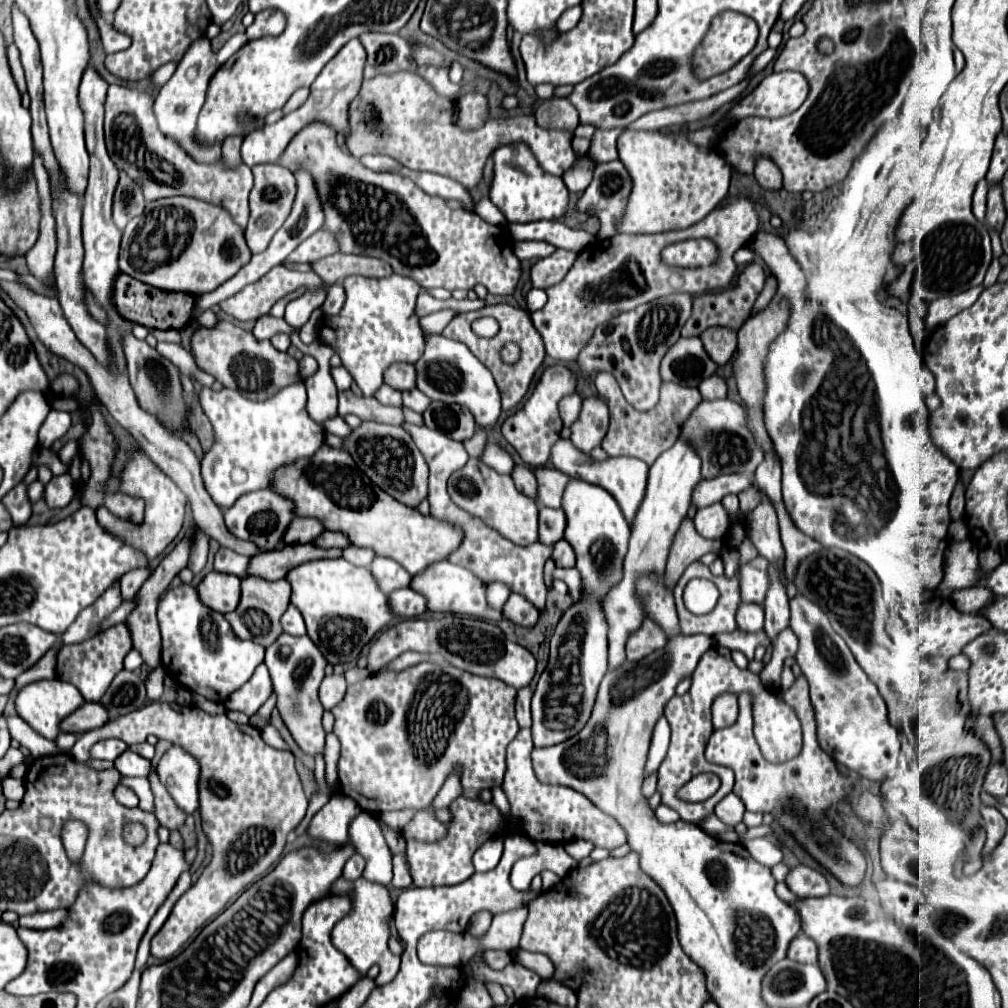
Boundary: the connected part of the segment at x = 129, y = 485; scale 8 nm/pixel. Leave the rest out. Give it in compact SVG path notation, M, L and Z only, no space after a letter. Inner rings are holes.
M137 451L133 453L127 469L121 475L121 491L133 497L143 497L145 499L145 521L141 525L133 525L129 521L117 519L115 515L111 515L105 507L99 507L97 513L97 521L101 523L101 527L105 527L105 531L109 531L111 535L121 535L127 539L129 547L137 547L137 551L145 551L145 557L151 561L153 557L157 557L159 553L163 553L163 549L177 537L177 533L181 531L183 525L183 515L185 515L185 505L187 505L187 497L185 493L157 467L151 463L151 459L143 453Z

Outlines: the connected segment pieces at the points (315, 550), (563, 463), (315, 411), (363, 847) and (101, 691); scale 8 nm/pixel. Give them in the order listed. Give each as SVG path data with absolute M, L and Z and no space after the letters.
M313 543L305 545L285 545L281 551L267 551L255 555L249 561L249 573L257 575L265 581L277 581L289 573L289 569L313 561L313 559L337 559L341 557L343 549L321 549Z
M559 439L553 449L551 449L551 463L563 471L569 477L575 479L583 479L589 481L593 485L601 485L603 489L607 489L615 501L619 503L625 519L631 523L641 499L645 495L645 485L647 485L647 473L649 473L649 465L643 463L641 459L633 459L633 457L607 457L605 461L593 461L591 455L585 455L583 451L577 451L577 447L573 447L573 443L569 443L569 439Z
M317 339L307 347L303 345L301 351L311 353L319 361L319 371L311 379L305 379L307 413L315 423L325 423L337 415L337 387L329 375L329 359L333 357L333 351L329 351L325 343L317 343Z
M361 811L349 827L349 839L351 839L353 847L357 849L357 853L363 855L367 861L363 877L367 881L389 885L391 877L393 877L391 851L385 843L385 837L383 837L377 821L369 813Z
M123 623L115 625L99 633L97 637L87 639L85 643L63 645L57 655L57 675L61 681L73 683L81 691L85 701L99 701L105 695L107 687L111 685L113 677L123 669L123 659L131 649L133 645L131 645L129 629Z

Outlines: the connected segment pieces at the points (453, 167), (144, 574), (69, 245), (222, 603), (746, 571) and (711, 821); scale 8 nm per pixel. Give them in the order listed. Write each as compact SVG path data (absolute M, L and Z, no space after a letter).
M399 71L393 75L377 75L375 79L363 81L363 87L359 91L359 95L353 99L351 107L349 107L349 141L347 147L351 151L353 157L363 157L369 153L383 153L389 155L393 159L397 159L403 167L413 169L413 171L431 171L431 173L439 173L445 177L451 177L455 181L459 181L461 185L465 185L467 189L473 189L479 185L479 181L483 179L483 167L489 159L489 155L505 143L513 143L513 141L525 141L533 155L537 157L539 165L553 175L563 175L577 159L575 151L571 149L571 135L565 131L547 131L541 129L535 123L535 117L513 117L513 119L489 119L485 123L485 127L475 129L475 131L463 131L453 123L453 107L455 101L453 99L445 99L439 97L433 87L421 79L417 73L409 73L409 71Z
M139 567L137 571L129 571L129 575L123 575L121 577L123 599L133 599L149 575L151 575L151 567Z
M65 183L57 197L53 199L53 215L57 221L57 255L55 255L55 285L57 285L57 299L69 321L71 329L75 331L77 339L95 355L95 359L103 365L109 359L109 347L105 347L105 327L91 319L85 303L83 303L83 281L81 281L81 259L83 259L83 241L81 241L81 197L67 191Z
M211 571L197 585L197 593L201 603L217 613L229 613L237 607L241 597L241 579L237 575L225 575Z
M757 555L757 559L751 559L747 565L741 565L739 587L741 587L741 599L745 603L761 605L765 601L765 593L769 587L767 565L769 561L763 555Z
M712 813L706 819L704 819L700 826L709 834L718 834L721 831L728 831L729 829L725 828L725 824L717 818L717 816Z

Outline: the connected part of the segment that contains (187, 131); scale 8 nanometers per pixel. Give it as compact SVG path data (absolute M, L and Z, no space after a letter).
M237 33L233 35L217 53L211 51L209 39L199 39L195 41L189 51L185 53L183 61L177 65L173 77L161 87L161 91L155 97L153 103L153 113L157 117L157 125L161 129L163 135L169 135L171 139L177 139L177 143L199 163L217 163L221 159L221 147L199 147L193 139L195 135L195 127L197 127L197 115L205 103L205 93L207 93L207 85L209 79L213 77L215 72L231 57L235 55L243 45L247 43L247 35L245 33Z

